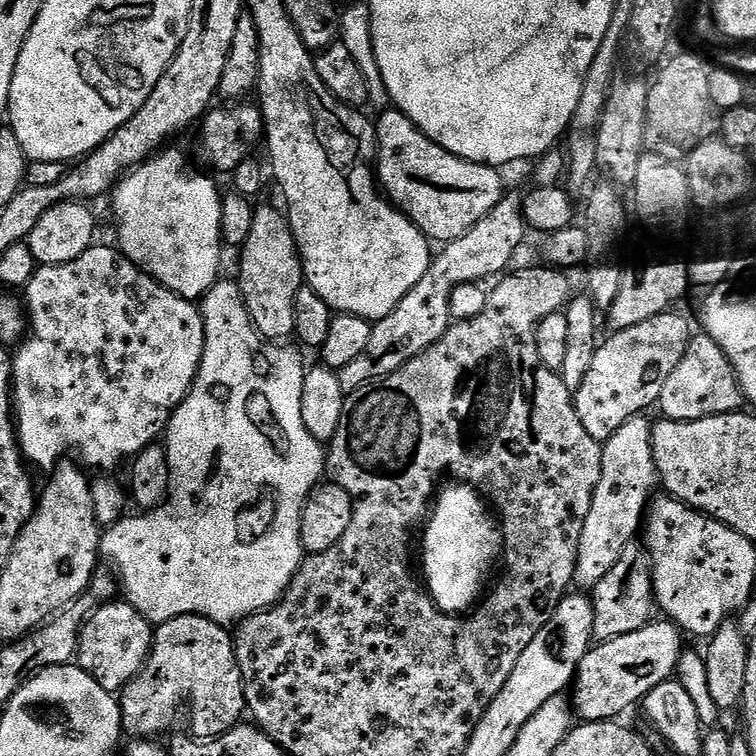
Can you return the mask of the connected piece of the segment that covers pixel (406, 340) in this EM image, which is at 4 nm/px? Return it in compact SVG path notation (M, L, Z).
M505 198L466 234L462 234L457 240L447 241L441 247L444 249L435 253L426 274L422 274L422 282L418 282L414 290L410 290L410 294L406 294L406 298L398 302L391 314L373 323L366 350L362 350L362 354L358 354L354 362L338 370L344 393L351 394L360 388L367 388L373 380L380 380L398 371L406 362L441 340L448 333L452 320L450 294L454 294L454 290L463 284L484 282L487 276L499 277L509 267L507 264L515 258L516 251L524 240L524 232L526 233L526 225L521 205L517 201L515 204L511 198Z

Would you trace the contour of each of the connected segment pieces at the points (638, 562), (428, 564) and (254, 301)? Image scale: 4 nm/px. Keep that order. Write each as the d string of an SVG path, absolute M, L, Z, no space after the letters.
M629 546L622 558L614 562L614 570L610 570L610 574L606 574L606 578L602 578L602 582L598 582L596 587L591 589L590 599L594 610L592 635L597 641L613 640L622 634L634 634L634 630L642 630L647 624L653 623L652 611L655 613L658 605L656 592L652 589L652 564L647 551L640 549L639 552L636 546Z
M459 482L448 487L452 488L446 489L445 492L443 489L435 497L434 507L422 528L422 533L424 532L422 580L428 593L432 595L433 602L442 611L464 614L481 599L485 591L484 579L487 578L492 563L495 560L497 563L502 552L502 532L489 505L475 488Z
M259 205L254 214L254 226L250 226L250 238L246 238L244 247L239 249L240 293L246 302L246 310L261 336L269 342L284 342L296 331L294 314L298 290L305 287L304 264L300 260L300 251L288 225L288 217L270 205Z

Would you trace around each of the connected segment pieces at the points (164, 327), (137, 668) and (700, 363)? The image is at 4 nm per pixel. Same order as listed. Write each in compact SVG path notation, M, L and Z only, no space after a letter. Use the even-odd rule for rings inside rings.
M93 246L85 250L80 257L74 258L73 261L68 261L65 264L56 265L43 265L37 267L36 273L30 278L30 282L23 289L22 297L23 303L26 305L27 315L30 317L30 334L32 330L32 337L28 341L25 339L17 352L14 352L12 356L12 388L14 389L14 427L16 430L16 443L20 445L21 457L29 465L37 464L40 468L45 470L51 470L56 467L56 463L59 460L65 459L69 453L75 454L78 457L79 463L83 465L85 469L93 470L92 468L100 468L96 470L112 470L108 468L116 468L120 463L123 462L127 456L129 458L136 458L144 451L145 448L151 448L165 435L169 421L172 419L173 412L183 400L188 396L188 392L192 388L192 383L196 381L196 375L200 369L200 363L202 362L202 354L204 353L204 313L193 301L182 298L178 294L174 294L166 286L162 286L155 280L150 274L146 274L137 264L132 264L128 259L125 258L124 253L117 250L115 247L112 248L99 248L99 246Z
M105 602L85 619L80 629L80 641L76 647L75 663L102 690L113 694L125 688L142 669L152 649L153 625L133 604Z
M700 334L689 343L686 354L666 378L658 401L663 415L669 420L701 420L739 412L745 407L744 391L726 354L707 334Z

